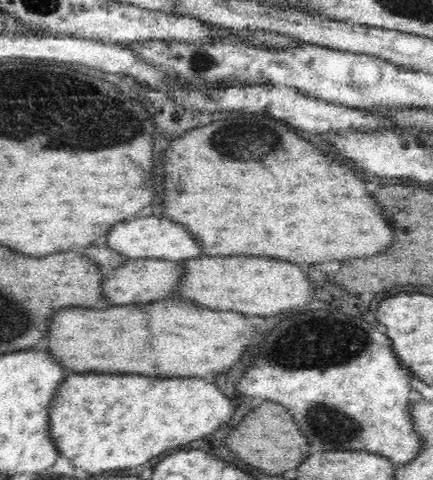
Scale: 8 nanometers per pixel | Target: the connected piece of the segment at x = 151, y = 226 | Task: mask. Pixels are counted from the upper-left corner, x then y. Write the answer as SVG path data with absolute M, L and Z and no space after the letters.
M137 218L129 224L119 224L113 228L111 238L109 238L111 248L115 248L127 259L169 259L174 261L191 260L199 258L203 255L201 246L197 244L197 240L191 236L189 228L181 226L181 224L173 224L167 218Z

